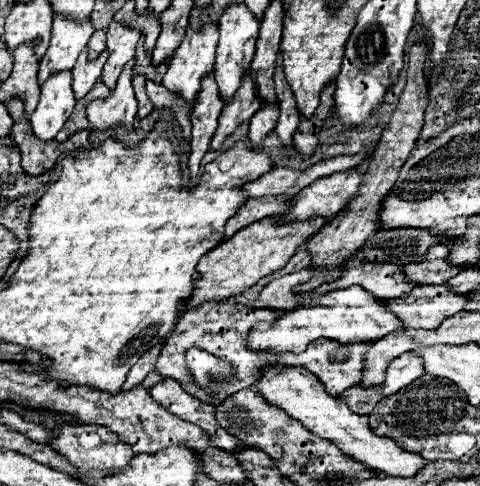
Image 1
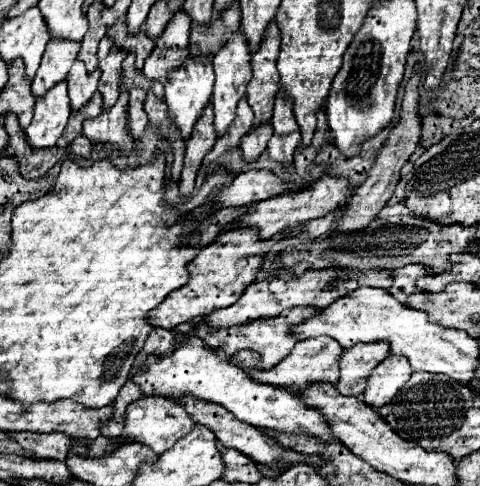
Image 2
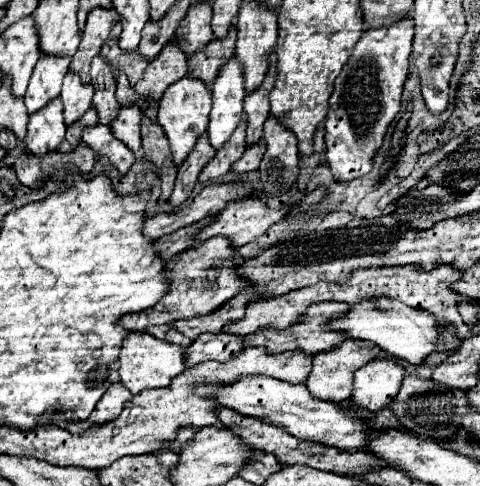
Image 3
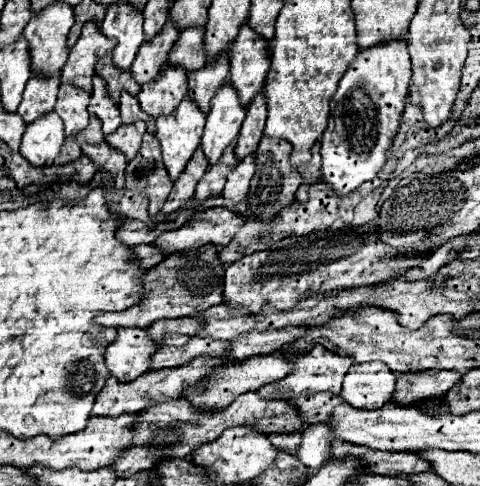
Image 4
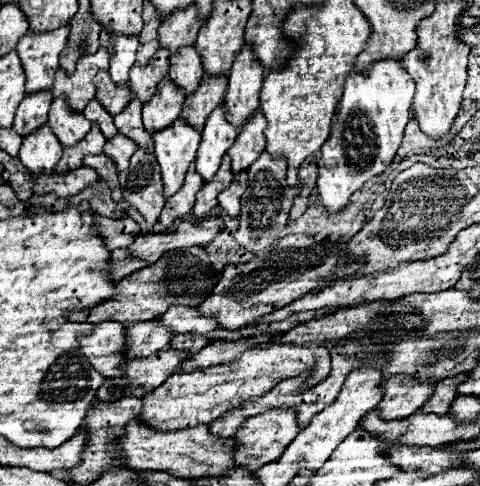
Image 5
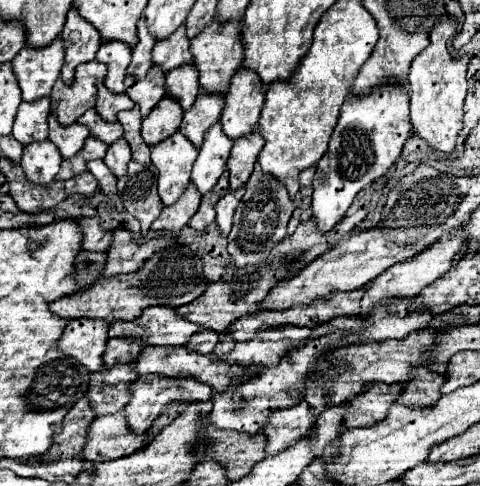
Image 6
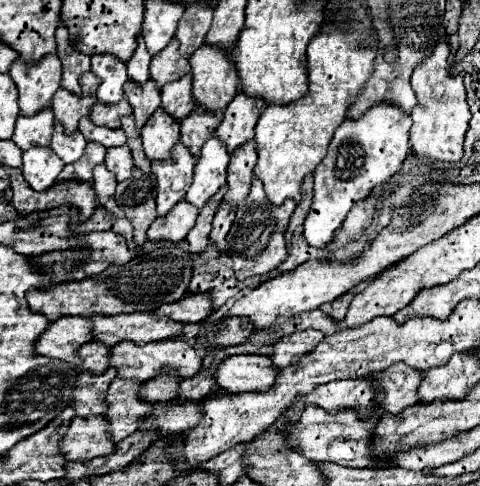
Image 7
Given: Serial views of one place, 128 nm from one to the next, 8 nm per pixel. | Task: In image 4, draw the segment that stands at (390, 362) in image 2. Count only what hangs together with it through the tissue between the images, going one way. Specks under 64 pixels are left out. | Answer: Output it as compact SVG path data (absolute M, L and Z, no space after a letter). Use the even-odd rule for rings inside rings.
M380 362L352 364L348 370L340 396L362 410L376 410L390 402L394 394L396 376L388 370L388 366Z

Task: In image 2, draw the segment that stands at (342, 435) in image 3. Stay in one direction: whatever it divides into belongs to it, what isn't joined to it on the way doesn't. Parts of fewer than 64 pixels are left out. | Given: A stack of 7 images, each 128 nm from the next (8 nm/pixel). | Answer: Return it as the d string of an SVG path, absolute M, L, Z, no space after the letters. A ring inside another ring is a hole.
M184 344L162 358L150 356L148 368L138 372L132 380L136 380L140 388L144 388L146 396L178 398L182 394L192 394L194 398L224 406L238 420L256 428L268 428L278 432L304 432L318 438L332 436L320 412L316 412L314 408L306 408L294 392L286 388L272 388L270 384L258 384L240 366L230 364L226 356L216 356L216 352L210 352L206 346Z

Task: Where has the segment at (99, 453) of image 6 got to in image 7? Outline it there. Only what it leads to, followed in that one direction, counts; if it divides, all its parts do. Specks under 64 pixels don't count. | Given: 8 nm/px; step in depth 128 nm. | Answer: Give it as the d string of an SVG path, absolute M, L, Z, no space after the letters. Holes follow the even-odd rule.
M104 414L74 418L62 440L64 458L84 462L96 456L112 454L116 444L110 440L108 430L104 428L104 420L106 420Z

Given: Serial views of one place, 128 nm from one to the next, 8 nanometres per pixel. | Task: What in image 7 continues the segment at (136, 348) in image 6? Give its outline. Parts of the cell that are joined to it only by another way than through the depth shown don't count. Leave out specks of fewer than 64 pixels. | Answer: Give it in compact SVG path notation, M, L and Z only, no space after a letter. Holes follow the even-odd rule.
M100 342L86 344L82 348L82 352L80 352L80 358L82 358L82 366L80 368L88 370L88 372L94 372L94 374L102 374L110 366L108 356L110 356L110 346L100 344Z

